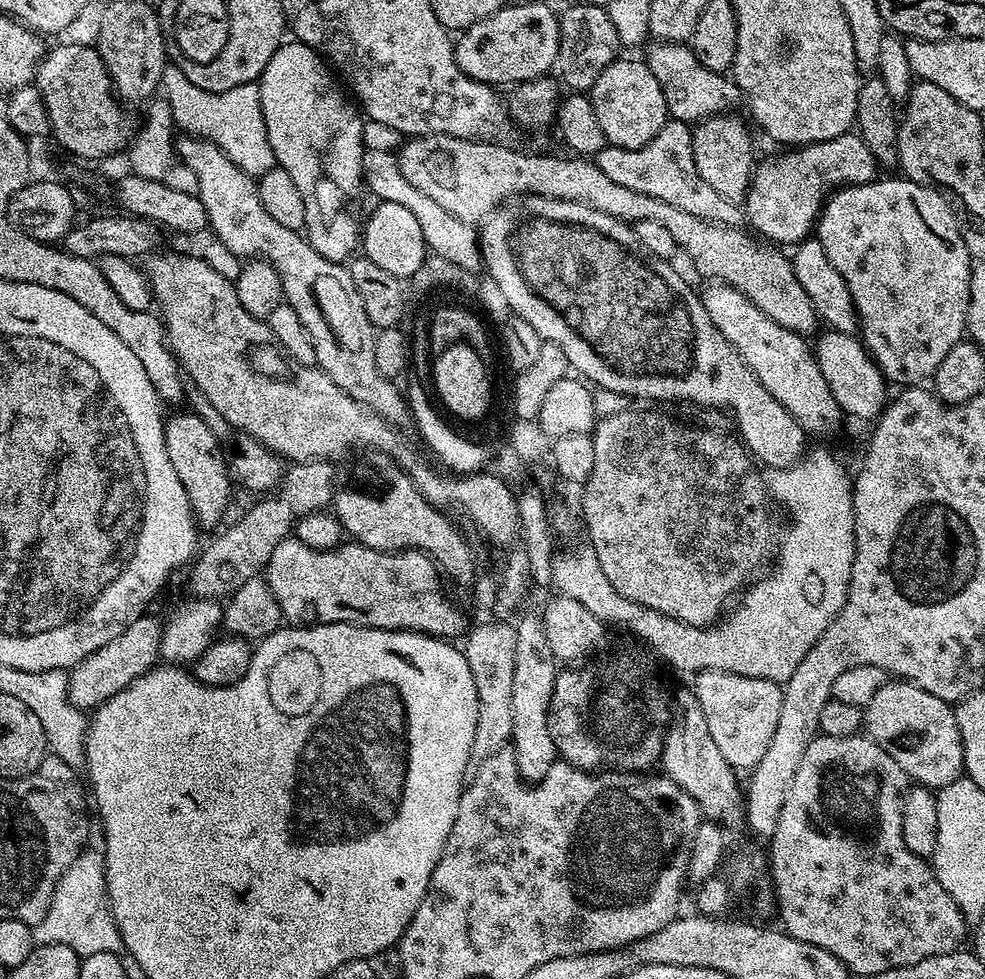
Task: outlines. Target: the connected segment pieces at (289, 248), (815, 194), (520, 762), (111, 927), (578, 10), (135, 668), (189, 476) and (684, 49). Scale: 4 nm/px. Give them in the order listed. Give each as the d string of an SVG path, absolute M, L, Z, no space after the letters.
M181 135L175 141L175 155L179 163L190 166L190 170L198 177L198 194L196 197L206 206L206 218L208 228L217 241L220 241L227 250L233 252L239 258L259 258L270 262L274 270L278 270L278 278L282 278L282 290L284 300L290 306L294 306L298 318L302 318L302 326L306 326L306 334L310 334L310 342L314 342L314 354L316 364L326 375L350 398L357 400L359 404L365 404L373 412L379 414L382 419L393 427L400 428L401 425L411 421L410 409L406 407L406 398L403 391L398 390L398 384L390 381L384 375L378 374L378 366L374 366L374 342L376 341L377 329L373 328L366 320L366 310L363 309L362 298L358 290L354 290L352 279L347 267L343 263L327 260L310 246L310 242L294 230L286 230L275 218L262 206L262 198L258 194L258 183L253 177L247 176L214 142L200 140L196 136Z
M855 131L844 132L838 138L824 140L821 144L806 144L784 150L781 156L772 156L755 165L752 180L748 184L748 193L742 201L742 211L747 223L752 223L752 229L765 241L776 246L795 246L801 240L807 240L813 235L814 229L820 219L820 210L824 206L826 194L837 188L850 184L870 184L878 176L878 165L870 146Z
M539 611L528 612L520 621L515 621L517 637L515 639L514 676L511 687L511 703L513 706L513 726L510 747L516 754L518 774L526 784L538 784L550 774L550 770L558 763L558 753L550 738L547 726L547 711L550 709L550 698L557 695L556 667L558 661L550 650L549 641L546 639L546 630L543 629L543 618Z
M85 850L62 874L56 883L54 898L50 902L50 910L46 910L46 918L33 927L32 933L37 945L61 944L70 946L81 958L90 954L106 954L124 952L124 943L120 937L118 926L114 922L112 908L108 904L108 887L106 886L106 866L103 851Z
M572 4L563 13L559 13L560 41L555 62L555 71L560 71L558 80L576 94L587 93L598 82L598 74L606 70L617 59L622 45L615 33L614 25L606 7L596 4Z
M152 614L140 616L118 638L110 638L106 646L98 646L86 658L82 658L68 672L68 697L74 706L85 710L95 710L105 704L114 694L126 690L134 678L142 678L161 659L160 629L161 621L155 620Z
M191 410L180 412L177 416L169 415L165 419L164 441L170 454L170 462L174 462L178 482L182 482L188 495L195 523L201 529L214 527L228 508L228 499L232 496L232 482L234 483L221 442L214 437L213 431L206 426L202 418Z
M661 40L650 44L647 45L649 48L646 63L658 86L662 86L662 98L666 98L671 119L683 120L685 124L692 126L708 116L727 113L735 109L732 107L736 103L741 103L740 88L736 85L735 79L714 70L706 70L706 66L698 62L687 43L672 44L669 40Z

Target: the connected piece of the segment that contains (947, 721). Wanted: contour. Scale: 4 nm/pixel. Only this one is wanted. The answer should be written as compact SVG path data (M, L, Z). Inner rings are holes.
M888 680L865 705L862 724L867 735L882 746L917 785L939 790L961 779L964 743L955 707L949 701L935 698L911 681Z

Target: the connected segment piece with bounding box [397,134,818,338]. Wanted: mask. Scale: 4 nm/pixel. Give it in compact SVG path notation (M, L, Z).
M446 134L413 136L403 143L397 155L403 177L415 190L422 191L464 223L479 225L501 204L527 195L582 202L625 222L653 220L674 234L677 249L682 250L683 255L685 252L692 256L697 270L709 276L709 281L729 284L750 298L750 302L758 306L766 318L778 322L778 326L808 338L818 325L814 306L810 298L806 298L806 290L802 290L798 274L794 274L791 259L783 256L779 247L753 235L747 236L740 228L729 228L727 224L715 224L696 218L694 214L686 214L686 210L678 210L678 206L670 206L670 202L662 202L662 198L650 198L650 194L626 190L626 186L618 186L618 182L606 178L591 159L527 156L504 144L463 140Z

